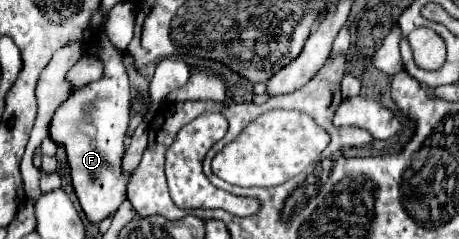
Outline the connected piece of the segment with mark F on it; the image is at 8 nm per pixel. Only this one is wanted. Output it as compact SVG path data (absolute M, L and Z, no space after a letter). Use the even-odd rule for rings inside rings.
M104 33L96 35L96 39L88 43L86 53L98 57L104 63L104 75L94 83L74 89L68 99L56 109L48 131L50 139L66 149L72 185L88 221L100 223L126 199L126 183L130 177L122 175L120 163L126 151L124 139L128 133L132 95L128 73L122 61L124 53L116 49Z

